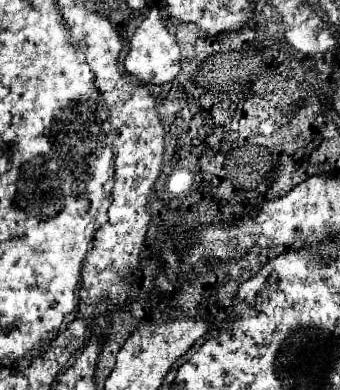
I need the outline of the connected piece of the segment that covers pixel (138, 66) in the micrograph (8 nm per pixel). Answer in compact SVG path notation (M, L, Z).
M158 16L142 20L142 24L136 28L132 40L130 40L130 52L124 60L124 68L128 74L136 76L142 82L148 84L166 84L172 82L180 72L180 48L174 40L174 36L164 28Z

